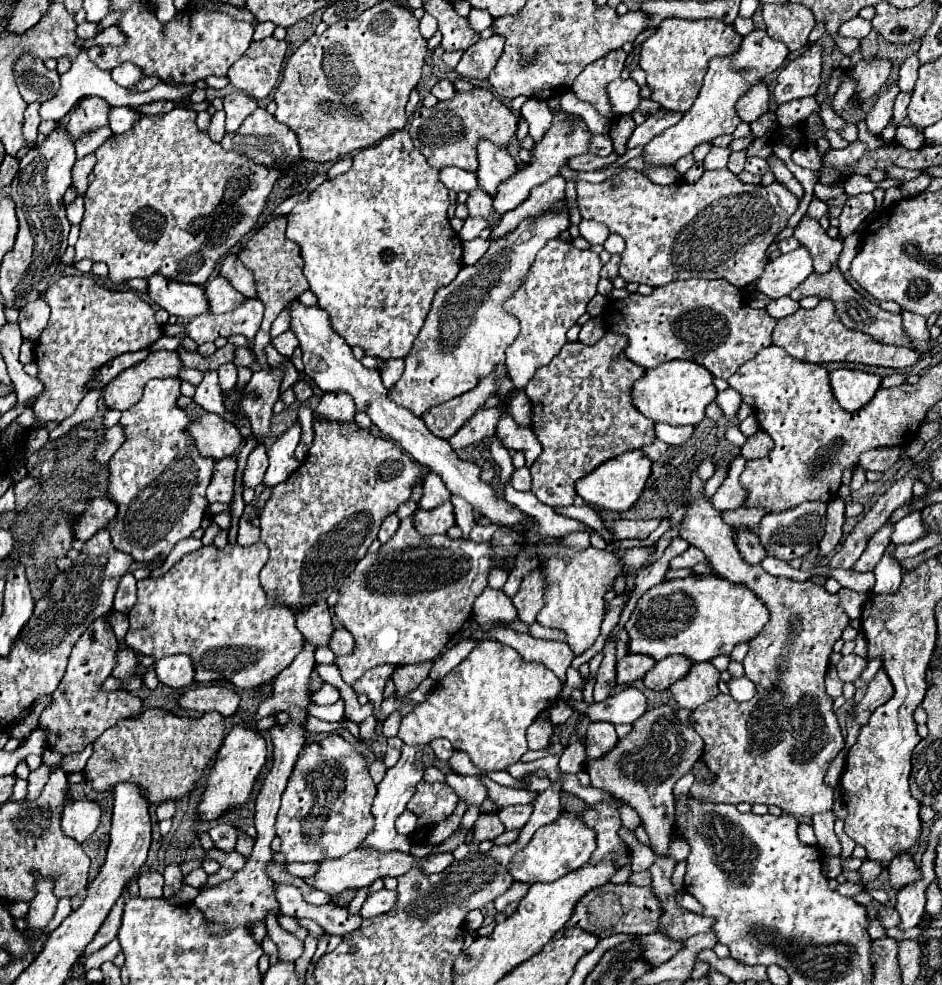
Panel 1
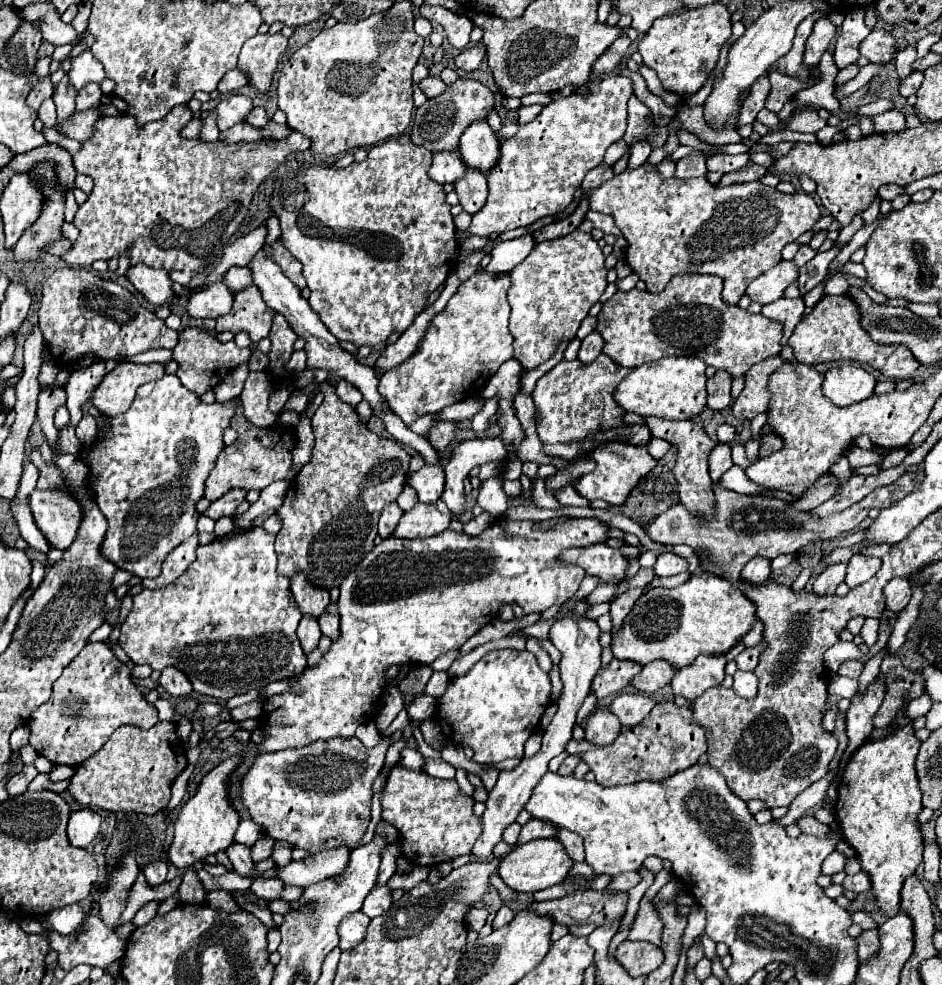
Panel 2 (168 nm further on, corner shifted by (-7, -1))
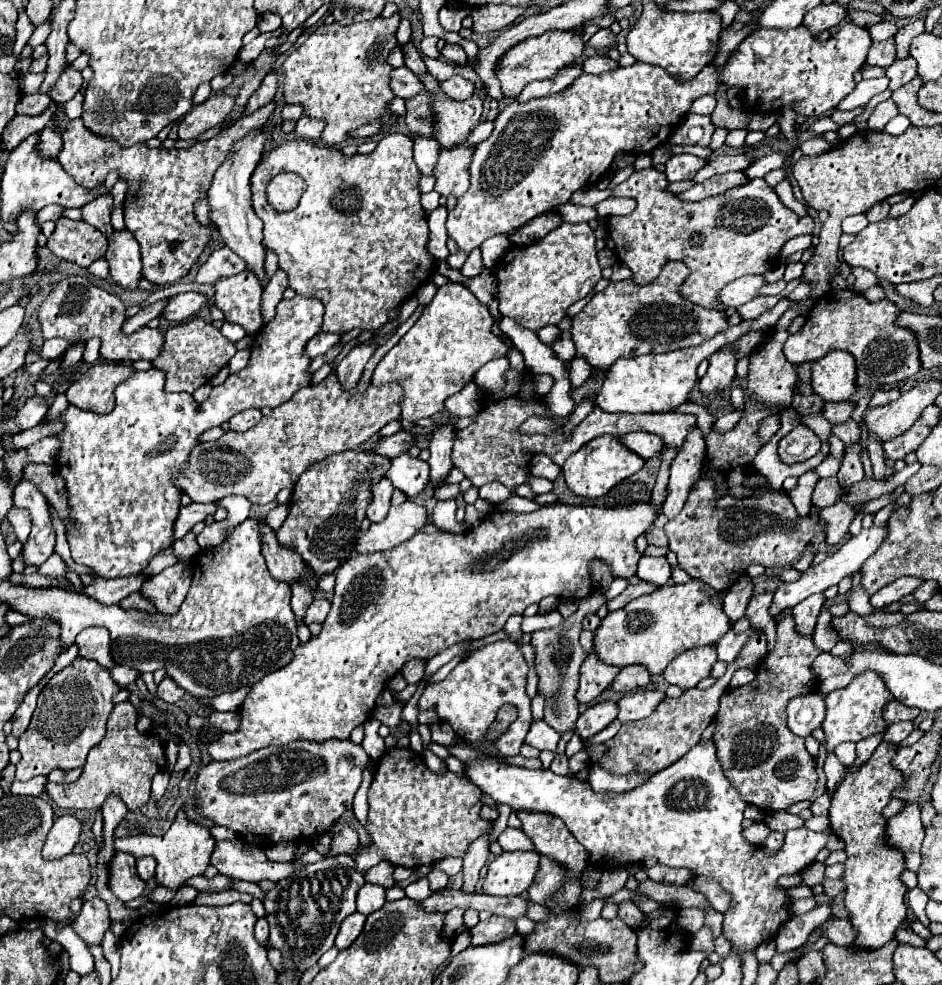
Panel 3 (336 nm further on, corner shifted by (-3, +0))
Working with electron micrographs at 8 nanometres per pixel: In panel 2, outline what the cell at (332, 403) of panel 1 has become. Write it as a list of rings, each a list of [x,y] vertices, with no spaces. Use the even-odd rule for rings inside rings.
[[[343,380],[337,382],[335,392],[337,392],[337,396],[339,396],[341,400],[345,400],[345,404],[349,404],[349,406],[357,406],[357,404],[361,402],[361,392],[359,392],[355,386],[351,386],[351,384],[343,382]]]

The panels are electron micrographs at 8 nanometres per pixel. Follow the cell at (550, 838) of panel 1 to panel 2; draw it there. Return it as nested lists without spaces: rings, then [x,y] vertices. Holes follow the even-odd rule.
[[[549,838],[549,840],[535,840],[535,842],[527,842],[527,844],[517,844],[501,860],[499,876],[515,892],[537,892],[537,890],[545,890],[553,884],[563,882],[567,872],[571,870],[571,866],[573,866],[573,860],[567,856],[563,844],[557,838]]]

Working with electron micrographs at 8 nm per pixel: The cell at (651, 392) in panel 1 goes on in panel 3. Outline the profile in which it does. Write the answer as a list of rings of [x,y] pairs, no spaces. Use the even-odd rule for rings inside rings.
[[[783,297],[773,309],[769,309],[769,313],[763,313],[755,321],[741,321],[739,325],[731,327],[729,331],[717,335],[713,341],[705,341],[705,345],[661,353],[661,355],[651,353],[651,355],[639,355],[633,359],[615,361],[611,365],[611,369],[607,371],[601,391],[597,393],[597,405],[609,413],[621,413],[621,411],[623,413],[667,413],[667,411],[677,409],[679,405],[689,401],[689,393],[693,391],[693,387],[697,385],[697,379],[699,379],[697,365],[703,359],[711,357],[721,345],[741,337],[741,333],[745,333],[745,329],[761,329],[761,325],[775,325],[779,321],[781,313],[785,313],[791,305],[793,305],[793,301],[789,297]]]

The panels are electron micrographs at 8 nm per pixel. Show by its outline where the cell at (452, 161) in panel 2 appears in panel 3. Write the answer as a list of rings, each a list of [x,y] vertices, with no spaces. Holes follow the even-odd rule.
[[[415,137],[415,163],[423,175],[433,175],[437,159],[441,153],[441,145],[437,139],[427,139],[427,137]]]

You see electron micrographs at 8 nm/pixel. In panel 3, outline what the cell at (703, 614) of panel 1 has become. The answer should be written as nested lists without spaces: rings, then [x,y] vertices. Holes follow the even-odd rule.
[[[691,579],[683,585],[665,585],[623,609],[609,611],[595,631],[595,653],[603,663],[615,667],[645,665],[651,675],[661,675],[677,655],[693,647],[717,645],[731,627],[733,623],[721,605],[721,593],[705,581]]]

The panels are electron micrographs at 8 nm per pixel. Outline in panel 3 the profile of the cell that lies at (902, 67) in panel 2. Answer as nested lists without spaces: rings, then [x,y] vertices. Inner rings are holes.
[[[915,19],[909,25],[905,25],[903,29],[897,31],[895,41],[897,41],[897,57],[909,57],[909,47],[911,47],[911,39],[917,37],[923,31],[923,19]]]

